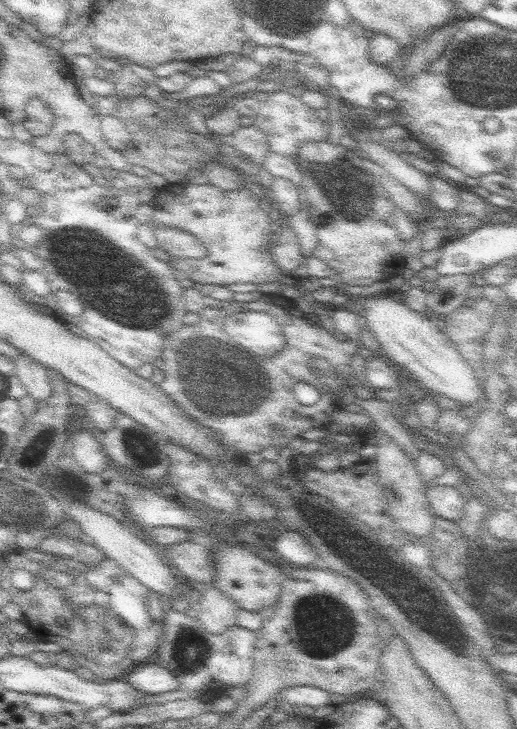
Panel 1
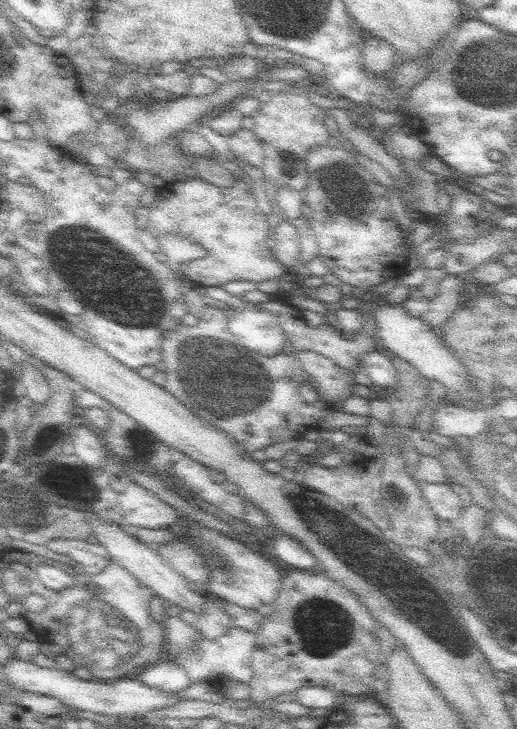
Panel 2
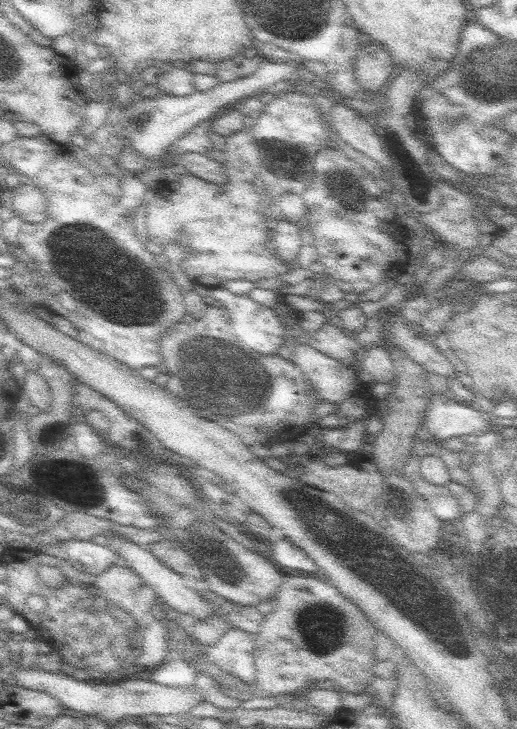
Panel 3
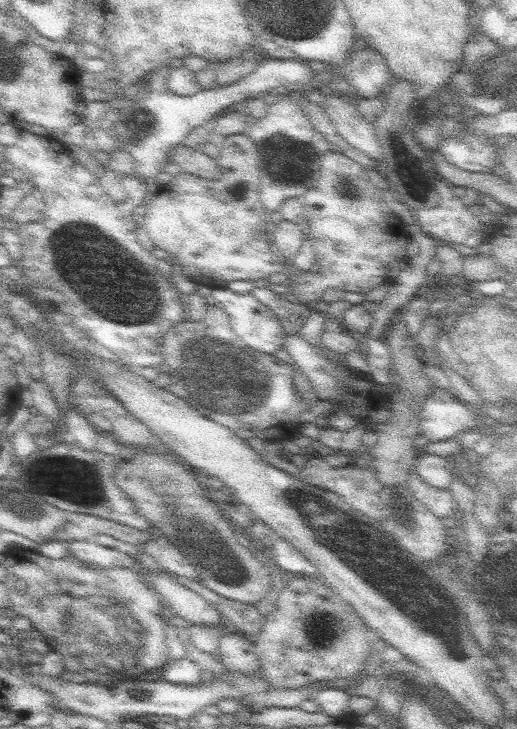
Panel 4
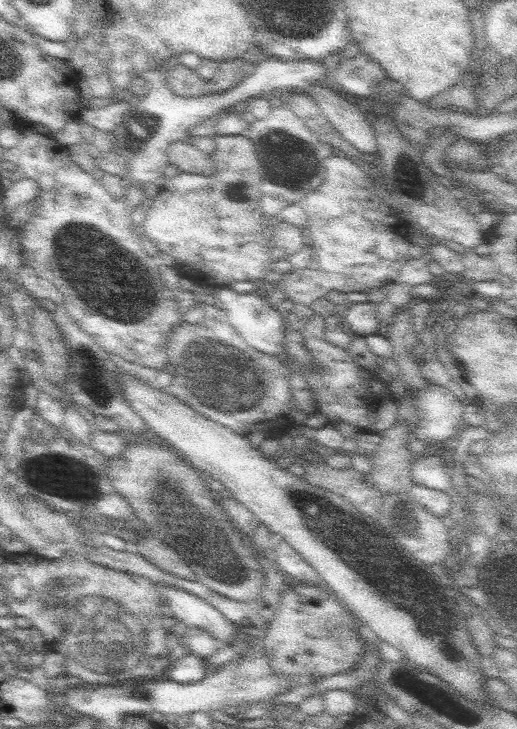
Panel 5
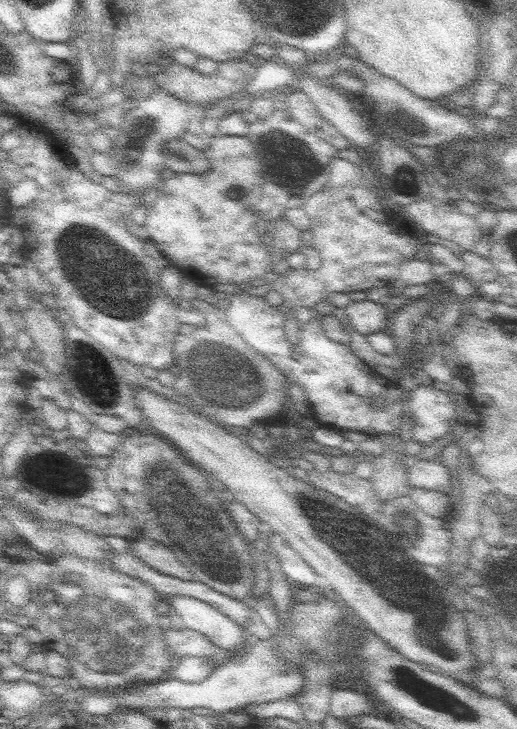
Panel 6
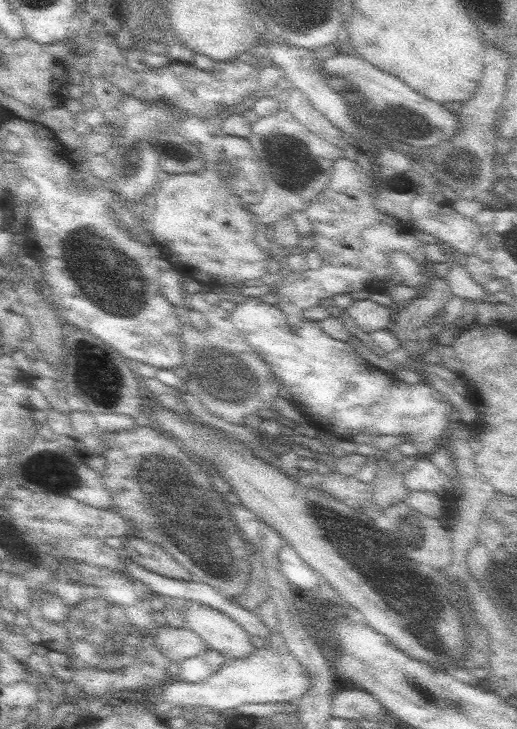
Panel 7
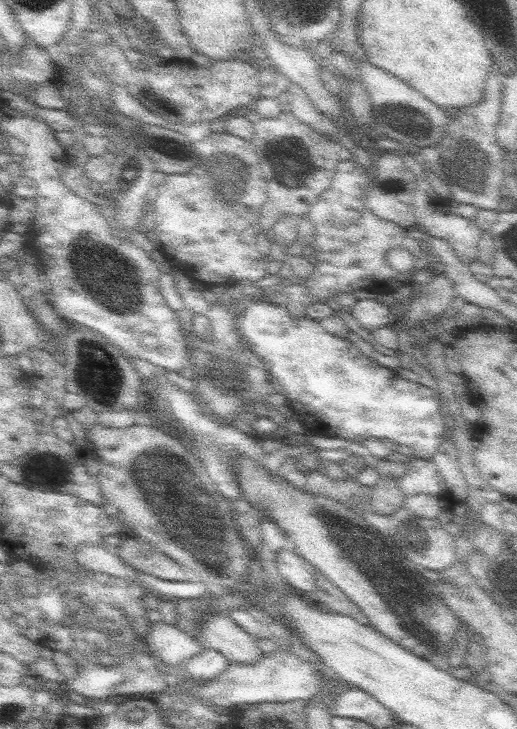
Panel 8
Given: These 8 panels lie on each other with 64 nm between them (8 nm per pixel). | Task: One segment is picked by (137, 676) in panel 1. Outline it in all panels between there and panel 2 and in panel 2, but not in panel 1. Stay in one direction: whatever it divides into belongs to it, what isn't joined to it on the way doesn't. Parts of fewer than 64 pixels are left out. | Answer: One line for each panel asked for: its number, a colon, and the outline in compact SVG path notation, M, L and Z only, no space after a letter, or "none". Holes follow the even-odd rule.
2: M159 660L157 664L151 664L147 670L139 672L137 680L145 682L151 688L159 688L171 694L191 686L187 672L177 662L169 662L169 660Z

